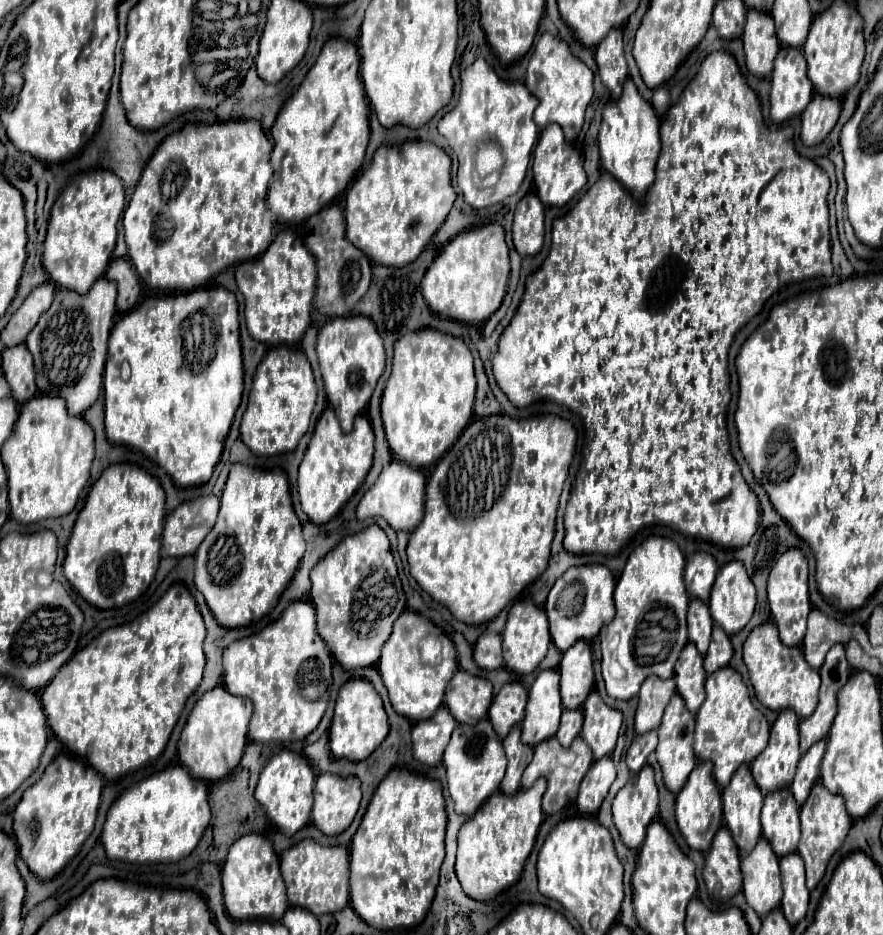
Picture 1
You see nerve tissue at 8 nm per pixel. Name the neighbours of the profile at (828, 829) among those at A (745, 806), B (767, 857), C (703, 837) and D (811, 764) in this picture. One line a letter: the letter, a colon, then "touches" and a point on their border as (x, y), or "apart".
A: apart
B: apart
C: apart
D: touches (809, 793)

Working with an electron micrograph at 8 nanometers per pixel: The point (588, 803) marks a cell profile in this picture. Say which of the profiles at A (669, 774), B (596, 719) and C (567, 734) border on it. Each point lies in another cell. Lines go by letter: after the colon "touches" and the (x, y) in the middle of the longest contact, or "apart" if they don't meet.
A: apart
B: touches (602, 757)
C: apart

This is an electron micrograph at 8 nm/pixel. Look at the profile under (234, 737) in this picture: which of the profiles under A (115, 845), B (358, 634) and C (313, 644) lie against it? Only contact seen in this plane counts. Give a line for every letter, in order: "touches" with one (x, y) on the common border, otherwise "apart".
A: touches (192, 775)
B: apart
C: touches (245, 697)

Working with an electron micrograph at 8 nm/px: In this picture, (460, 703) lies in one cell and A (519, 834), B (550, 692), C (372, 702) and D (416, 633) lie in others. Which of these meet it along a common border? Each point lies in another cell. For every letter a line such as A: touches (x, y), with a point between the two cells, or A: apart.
A: apart
B: apart
C: apart
D: touches (448, 686)

